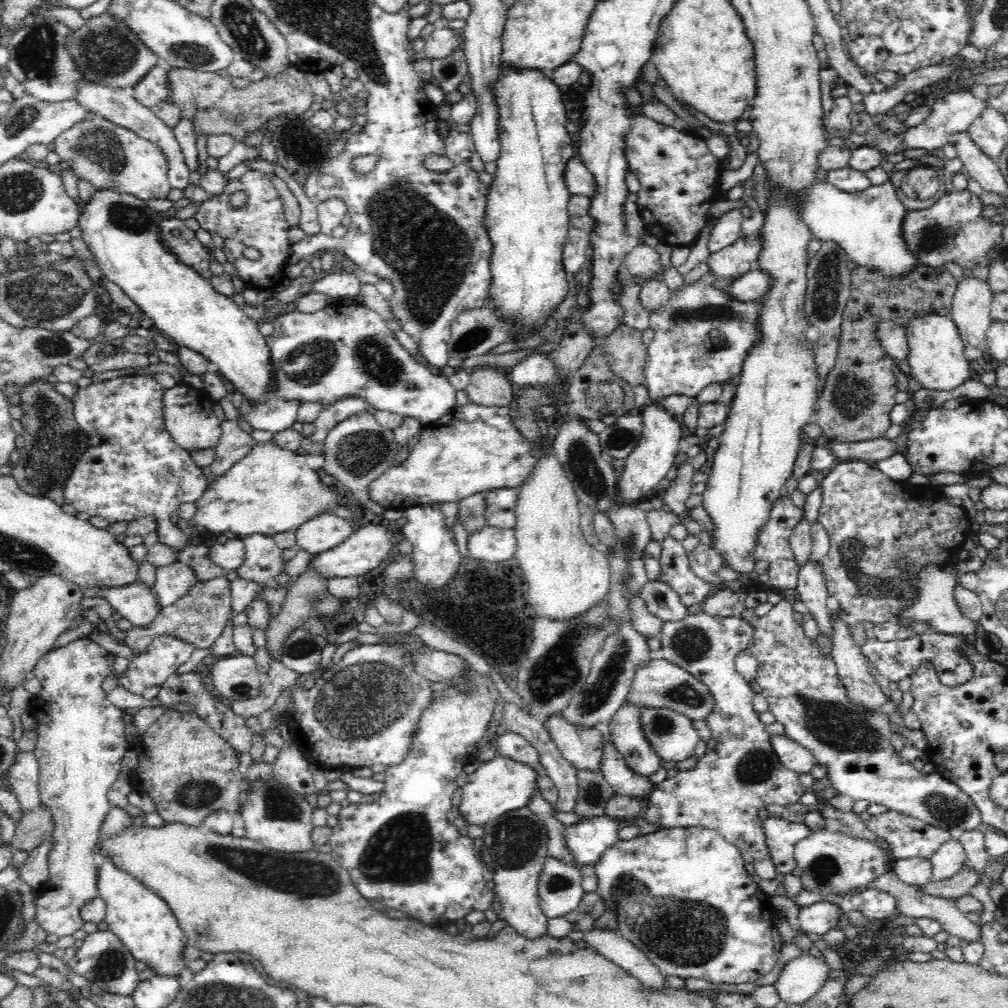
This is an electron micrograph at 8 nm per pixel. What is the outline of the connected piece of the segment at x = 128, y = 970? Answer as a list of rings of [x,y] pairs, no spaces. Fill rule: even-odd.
[[[98,929],[94,933],[90,933],[83,940],[83,944],[77,949],[76,954],[67,961],[66,965],[72,971],[96,984],[104,993],[131,995],[140,984],[140,973],[135,968],[136,959],[110,930],[100,931]]]

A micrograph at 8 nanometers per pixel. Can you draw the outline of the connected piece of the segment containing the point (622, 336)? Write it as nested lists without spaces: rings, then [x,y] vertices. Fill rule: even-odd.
[[[622,323],[614,332],[610,332],[598,343],[603,347],[604,357],[608,360],[609,366],[616,376],[628,382],[632,387],[645,385],[643,370],[647,360],[647,347],[642,341],[642,331]]]

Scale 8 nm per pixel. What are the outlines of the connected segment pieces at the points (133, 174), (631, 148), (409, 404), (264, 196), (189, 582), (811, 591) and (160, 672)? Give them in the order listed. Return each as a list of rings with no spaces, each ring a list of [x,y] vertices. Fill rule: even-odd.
[[[99,115],[92,119],[84,119],[71,126],[68,130],[55,138],[56,153],[62,160],[68,163],[69,168],[80,178],[80,183],[89,188],[94,188],[95,192],[109,190],[123,194],[123,196],[134,196],[146,200],[160,200],[168,198],[168,192],[172,190],[172,185],[168,176],[168,159],[160,148],[153,142],[140,138],[135,132],[122,128]]]
[[[636,115],[629,129],[623,134],[623,145],[624,145],[624,157],[627,160],[627,168],[630,168],[630,172],[634,172],[637,178],[640,178],[640,192],[637,192],[638,204],[640,213],[642,216],[645,232],[650,236],[656,236],[659,242],[667,242],[671,246],[691,246],[697,241],[700,230],[706,226],[706,222],[711,219],[710,217],[710,206],[715,201],[718,201],[721,197],[719,195],[719,180],[720,180],[720,159],[712,155],[712,152],[708,149],[705,140],[702,138],[694,138],[689,132],[684,132],[683,130],[676,130],[671,126],[666,126],[666,124],[660,124],[656,122],[653,118],[645,117],[644,115]]]
[[[337,298],[322,310],[311,313],[293,310],[282,313],[272,322],[274,331],[265,336],[265,341],[270,348],[278,396],[282,396],[282,400],[318,402],[326,407],[344,396],[362,396],[376,411],[392,412],[402,418],[412,416],[423,425],[438,421],[455,408],[457,391],[450,385],[449,378],[434,374],[422,362],[414,359],[396,339],[386,321],[362,303],[344,305],[343,298]]]
[[[249,169],[242,176],[230,179],[226,183],[226,190],[222,194],[214,195],[201,202],[194,218],[199,225],[210,232],[224,238],[223,252],[227,260],[237,269],[238,276],[248,286],[273,290],[277,284],[281,286],[288,279],[283,274],[283,265],[289,260],[291,243],[288,239],[288,230],[291,226],[285,219],[282,199],[274,184],[270,181],[271,175],[262,171]],[[232,190],[242,190],[248,199],[239,208],[230,205]],[[244,248],[256,248],[261,252],[261,259],[257,261],[244,257]]]
[[[179,560],[156,569],[153,593],[157,598],[157,609],[174,604],[197,583],[194,571]]]
[[[808,559],[799,568],[796,590],[798,598],[806,604],[816,619],[819,630],[832,642],[831,613],[826,605],[829,594],[822,576],[821,562],[814,563],[812,559]]]
[[[156,635],[146,651],[129,659],[124,672],[116,674],[118,683],[132,692],[143,694],[150,686],[162,686],[171,674],[186,662],[196,646],[172,635]]]

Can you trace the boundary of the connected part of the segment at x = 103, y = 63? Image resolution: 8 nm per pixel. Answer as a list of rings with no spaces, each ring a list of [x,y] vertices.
[[[100,14],[85,20],[83,28],[70,30],[66,38],[66,50],[83,80],[129,91],[137,82],[144,80],[146,74],[156,66],[159,57],[142,44],[126,23],[112,14]]]

